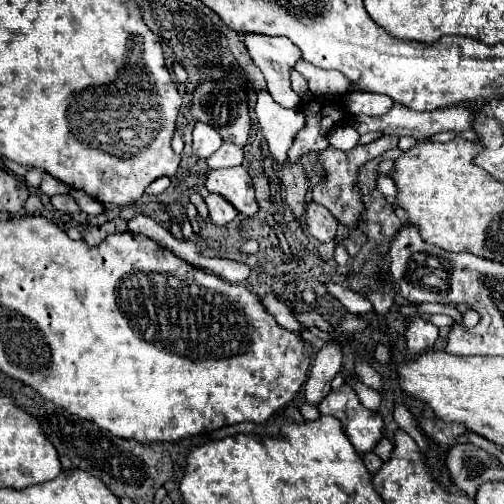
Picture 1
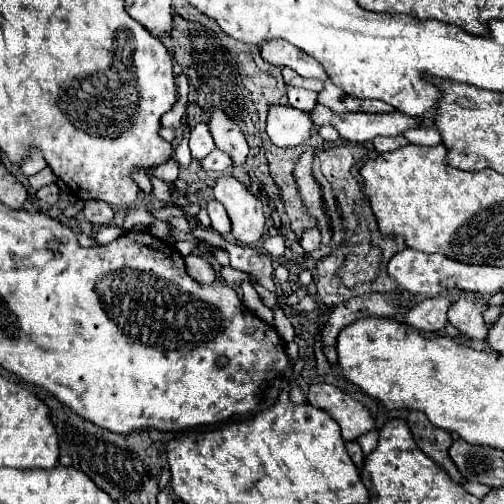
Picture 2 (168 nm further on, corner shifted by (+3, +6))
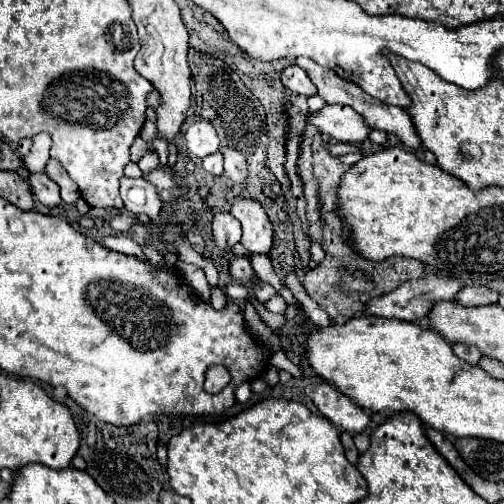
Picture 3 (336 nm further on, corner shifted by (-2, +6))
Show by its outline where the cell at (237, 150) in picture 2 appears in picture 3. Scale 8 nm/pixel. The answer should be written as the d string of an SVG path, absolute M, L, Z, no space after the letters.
M223 147L221 153L225 157L225 175L235 183L245 183L247 181L245 157L233 147Z

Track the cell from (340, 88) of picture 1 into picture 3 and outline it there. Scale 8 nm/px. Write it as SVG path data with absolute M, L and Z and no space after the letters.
M289 65L281 71L281 81L287 89L291 89L293 93L299 93L299 95L305 95L305 97L311 97L317 93L317 87L311 83L311 79L307 77L307 73L297 67L297 65Z

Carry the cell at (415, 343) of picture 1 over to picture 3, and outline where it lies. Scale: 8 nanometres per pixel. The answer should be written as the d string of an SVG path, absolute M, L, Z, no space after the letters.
M465 285L459 295L457 295L457 303L465 305L465 307L477 307L477 305L491 305L499 301L499 291L487 287L487 285Z

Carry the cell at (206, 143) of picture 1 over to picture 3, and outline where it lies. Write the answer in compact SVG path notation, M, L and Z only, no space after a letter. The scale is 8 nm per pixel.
M195 121L185 131L187 149L191 155L203 159L215 151L219 151L219 137L211 123L207 121Z

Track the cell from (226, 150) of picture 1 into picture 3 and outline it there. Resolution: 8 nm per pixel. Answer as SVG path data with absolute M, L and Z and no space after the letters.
M221 151L207 155L203 159L203 169L211 175L223 175L223 155L221 155Z

